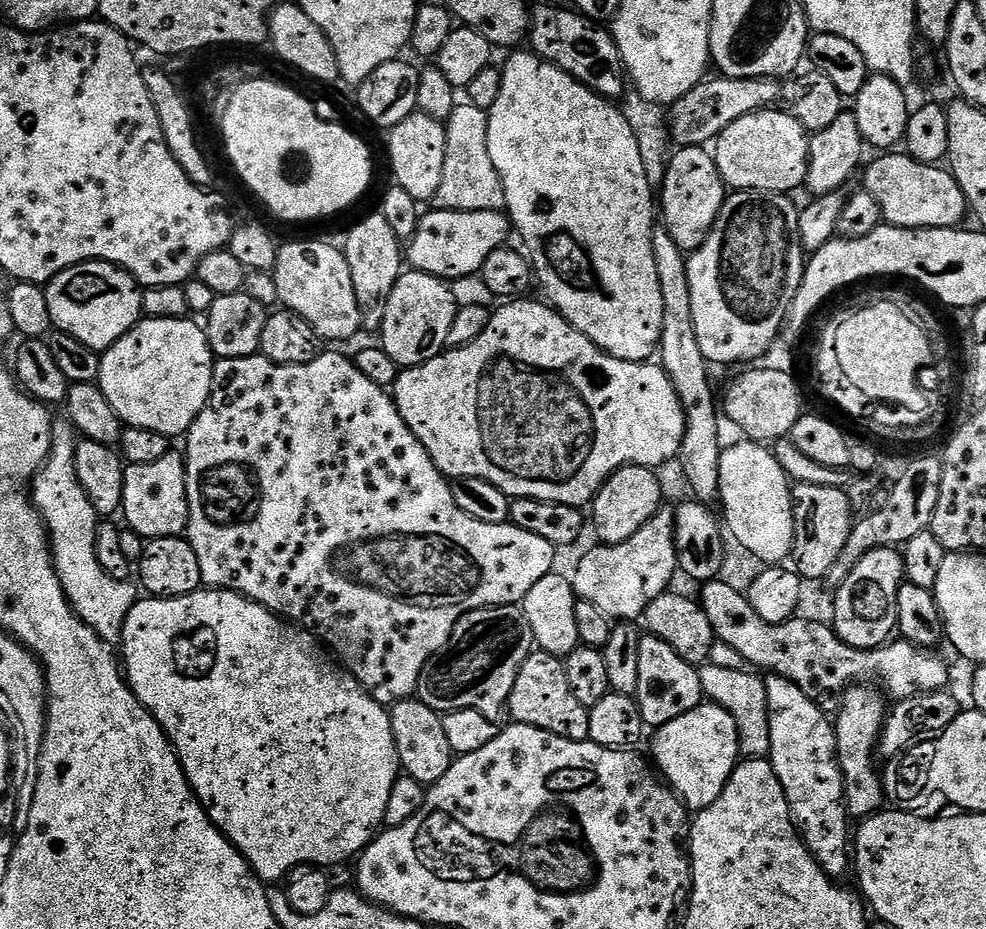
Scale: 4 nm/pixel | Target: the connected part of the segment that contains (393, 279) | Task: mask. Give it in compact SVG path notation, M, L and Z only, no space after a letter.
M382 214L360 220L348 232L342 243L342 251L350 266L350 278L354 282L354 298L358 298L358 310L362 317L362 328L366 333L379 333L380 323L386 314L386 302L392 288L402 275L402 242L390 230L390 222Z

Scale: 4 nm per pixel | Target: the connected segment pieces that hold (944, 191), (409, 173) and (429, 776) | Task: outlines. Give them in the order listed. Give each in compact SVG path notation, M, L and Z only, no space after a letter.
M880 154L876 161L865 167L863 191L878 202L880 215L895 228L955 228L963 225L964 212L969 211L960 183L947 167L924 164L913 156Z
M419 110L410 118L398 122L388 133L388 160L392 163L395 183L417 202L437 199L436 191L442 186L442 166L446 162L445 125Z
M418 698L399 700L391 705L388 717L390 730L394 730L394 746L398 750L403 775L414 778L419 784L431 786L450 770L454 753L450 742L446 742L446 726L441 713L434 711Z

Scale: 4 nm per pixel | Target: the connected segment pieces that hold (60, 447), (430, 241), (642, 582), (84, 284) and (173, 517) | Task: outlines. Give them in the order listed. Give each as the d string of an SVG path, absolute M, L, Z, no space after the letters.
M53 423L52 449L30 485L30 499L48 530L52 565L56 567L56 577L62 582L62 590L70 606L76 611L76 616L89 624L107 644L116 646L120 643L126 618L136 605L138 588L131 579L110 578L110 574L106 574L98 562L98 517L74 470L74 450L78 436L71 423L63 423Z
M472 208L469 212L427 212L425 211L420 217L418 226L416 227L416 233L412 235L411 240L406 244L406 260L408 260L413 269L418 272L425 272L431 276L437 276L439 280L445 282L453 282L452 280L464 280L467 276L475 277L481 270L482 266L486 262L486 258L490 258L490 254L494 254L494 250L505 247L509 243L508 232L510 233L510 221L503 211L495 212L492 208Z
M668 506L661 507L634 538L626 538L621 544L600 544L595 546L576 564L576 573L571 573L572 588L579 599L594 602L602 614L606 614L613 622L636 622L643 617L644 612L664 592L673 587L672 579L678 576L676 562L676 517L673 509Z
M85 260L59 272L53 280L49 280L44 288L46 306L50 306L52 327L57 332L70 334L70 338L78 338L78 342L86 342L98 353L104 353L107 348L114 346L118 338L139 324L144 310L144 294L141 285L125 268L117 264L107 264L105 260Z
M169 450L158 462L128 464L124 470L122 517L129 529L145 541L184 536L188 530L188 495L183 455Z

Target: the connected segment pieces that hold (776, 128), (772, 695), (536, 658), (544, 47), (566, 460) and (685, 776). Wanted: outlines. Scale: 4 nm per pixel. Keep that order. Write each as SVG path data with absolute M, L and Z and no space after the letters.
M765 110L746 114L746 118L738 118L738 122L730 122L726 130L714 141L714 155L720 176L725 185L732 190L751 190L754 192L779 192L792 194L796 187L803 185L808 176L808 142L809 133L794 119L791 111L776 112Z
M775 674L764 680L766 686L766 702L770 718L770 750L767 759L772 762L774 774L778 774L778 782L782 782L782 790L786 794L788 809L796 831L800 833L804 845L810 854L820 863L820 869L833 878L849 875L850 872L850 817L848 806L844 803L844 776L840 772L840 760L836 756L836 729L833 721L828 720L825 709L811 700L790 678L782 678Z
M533 650L526 662L522 662L522 670L518 670L518 678L514 678L514 690L510 690L506 712L517 724L534 726L567 740L586 740L590 734L588 708L582 706L574 690L570 690L564 660L549 652Z
M540 4L531 9L530 27L526 37L527 43L532 43L529 44L531 51L546 62L558 66L599 96L613 102L619 101L619 96L624 92L624 80L626 84L626 73L615 38L603 23L581 16L571 7L568 8Z
M516 298L511 302L504 302L500 309L495 309L492 312L490 322L486 326L486 330L482 330L482 334L478 334L478 338L474 338L474 342L470 342L461 348L448 348L447 350L435 356L433 360L426 361L425 364L419 364L417 368L405 368L400 375L396 377L394 385L394 399L396 401L396 408L402 414L402 418L406 422L406 426L410 426L410 430L418 438L418 442L422 442L422 446L430 454L430 458L438 466L438 470L444 473L448 478L482 478L486 482L490 482L494 486L498 486L498 490L502 490L510 498L521 500L522 498L534 498L535 500L545 500L546 502L562 502L566 506L574 506L580 508L581 506L591 505L592 501L596 499L597 492L600 491L605 480L609 480L619 468L627 468L629 464L637 464L643 468L651 468L653 470L659 469L659 464L664 464L667 460L675 461L680 454L680 447L682 446L682 438L684 437L684 407L678 398L678 394L674 390L674 386L670 382L670 378L664 373L663 368L656 362L630 362L629 360L619 360L613 356L609 356L607 352L597 346L590 338L586 338L586 334L579 332L576 327L565 318L561 316L555 308L549 306L547 303L541 302L539 304L536 300L528 300L529 298Z
M702 702L694 710L682 714L682 718L674 718L674 722L666 722L661 728L655 729L653 736L656 737L652 740L651 759L668 787L684 801L685 808L698 813L718 802L718 794L722 794L730 774L736 769L742 756L738 726L734 726L734 718L730 718L727 710L711 702Z

